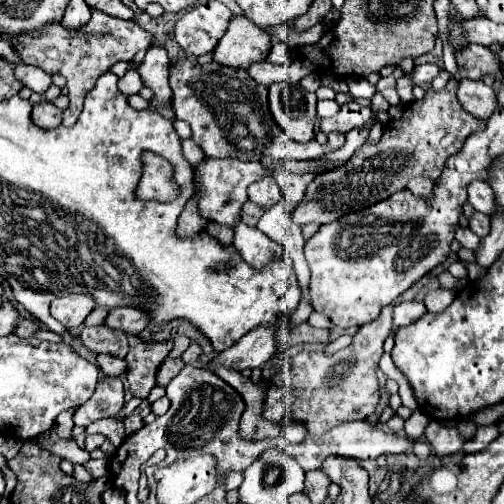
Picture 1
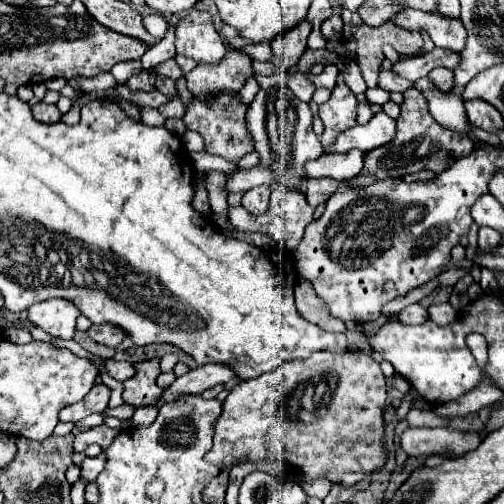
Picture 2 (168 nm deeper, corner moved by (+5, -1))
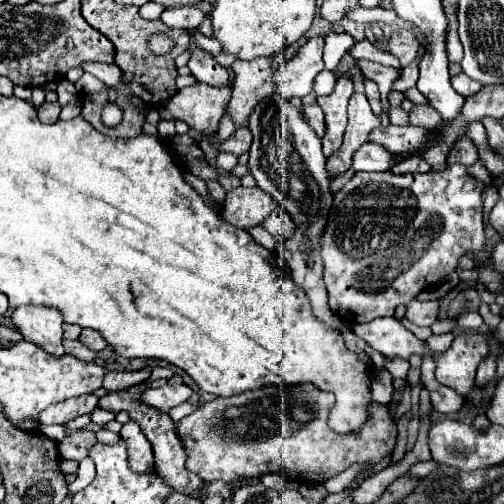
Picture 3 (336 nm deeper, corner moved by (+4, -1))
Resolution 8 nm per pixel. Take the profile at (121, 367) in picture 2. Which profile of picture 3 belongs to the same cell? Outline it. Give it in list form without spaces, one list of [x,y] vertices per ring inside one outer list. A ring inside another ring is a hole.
[[[144,367],[140,371],[108,371],[104,375],[102,387],[106,391],[122,391],[122,389],[130,389],[134,385],[142,385],[148,381],[152,369]]]

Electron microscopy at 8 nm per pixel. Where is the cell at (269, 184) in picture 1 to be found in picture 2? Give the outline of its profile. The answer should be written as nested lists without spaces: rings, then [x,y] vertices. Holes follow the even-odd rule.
[[[259,185],[259,187],[255,187],[255,189],[251,189],[251,191],[247,191],[247,193],[243,195],[241,205],[243,205],[249,213],[253,213],[253,215],[261,215],[261,213],[265,213],[267,207],[269,207],[269,195],[271,195],[269,187],[267,187],[267,185]]]

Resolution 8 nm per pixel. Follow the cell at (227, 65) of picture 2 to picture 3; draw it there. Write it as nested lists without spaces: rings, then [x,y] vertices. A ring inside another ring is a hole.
[[[196,83],[180,89],[172,99],[162,103],[158,113],[162,119],[180,119],[208,137],[218,131],[230,95],[230,85],[216,89],[206,83]]]

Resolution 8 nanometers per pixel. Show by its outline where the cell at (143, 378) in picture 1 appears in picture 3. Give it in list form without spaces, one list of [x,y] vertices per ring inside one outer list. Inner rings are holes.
[[[136,385],[132,389],[124,389],[124,391],[116,391],[116,393],[108,393],[104,395],[100,401],[98,401],[98,407],[100,409],[106,409],[106,411],[126,411],[130,415],[132,421],[140,423],[146,439],[152,443],[152,451],[154,451],[154,465],[156,465],[156,471],[160,471],[160,475],[164,475],[164,483],[168,483],[174,491],[178,493],[184,493],[192,499],[198,499],[202,501],[202,487],[204,487],[204,481],[194,475],[194,473],[188,473],[186,471],[186,465],[184,465],[184,447],[180,445],[180,439],[176,435],[176,425],[174,421],[168,417],[168,413],[162,413],[162,411],[156,411],[152,407],[146,407],[142,403],[136,401],[136,397],[144,391],[146,385]]]

